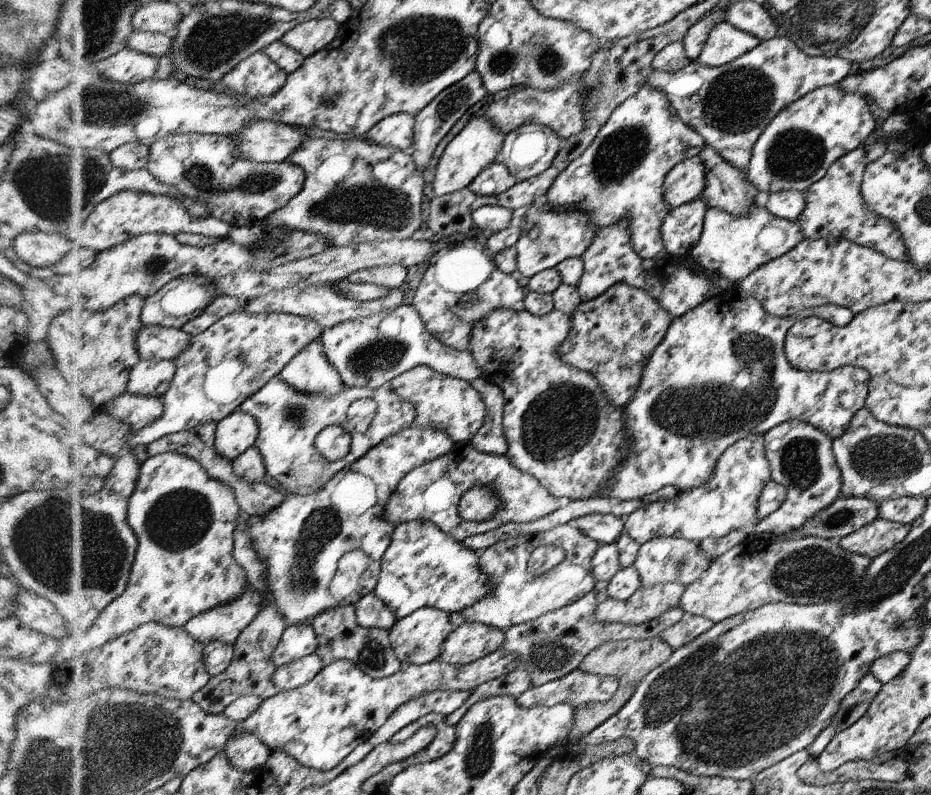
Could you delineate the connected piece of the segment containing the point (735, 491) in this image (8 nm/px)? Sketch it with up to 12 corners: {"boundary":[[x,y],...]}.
{"boundary":[[765,436],[719,456],[707,483],[625,519],[578,517],[599,544],[622,533],[702,541],[756,534],[771,480]]}

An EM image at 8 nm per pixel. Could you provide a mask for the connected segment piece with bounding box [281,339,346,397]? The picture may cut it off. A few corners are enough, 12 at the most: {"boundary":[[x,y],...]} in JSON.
{"boundary":[[318,339],[281,377],[307,395],[329,397],[345,389]]}

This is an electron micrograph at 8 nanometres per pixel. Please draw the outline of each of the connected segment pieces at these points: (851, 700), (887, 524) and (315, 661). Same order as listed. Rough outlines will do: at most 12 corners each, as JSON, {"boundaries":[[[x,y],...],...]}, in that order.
{"boundaries":[[[868,674],[846,696],[831,724],[808,746],[812,758],[858,722],[883,682]],[[877,518],[839,544],[873,559],[902,543],[908,523]],[[316,652],[281,666],[275,683],[284,691],[311,683],[324,666]]]}

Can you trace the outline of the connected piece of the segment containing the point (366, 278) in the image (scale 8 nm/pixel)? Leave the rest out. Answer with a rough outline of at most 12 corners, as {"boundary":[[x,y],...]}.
{"boundary":[[398,263],[354,271],[353,283],[404,287],[407,268]]}

